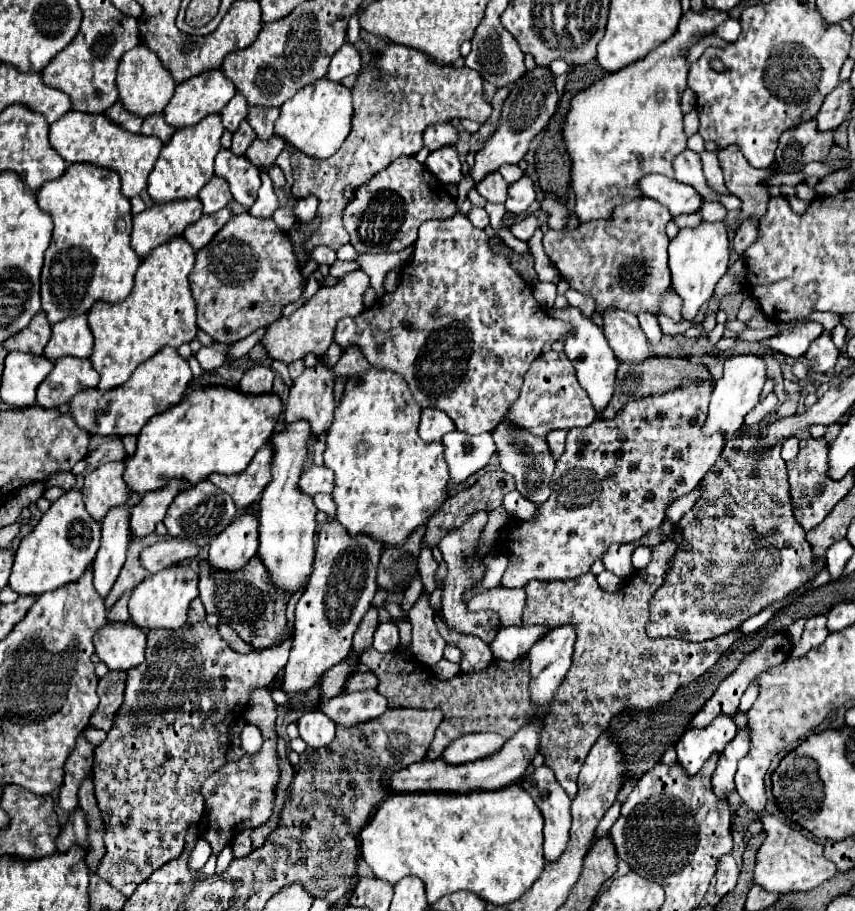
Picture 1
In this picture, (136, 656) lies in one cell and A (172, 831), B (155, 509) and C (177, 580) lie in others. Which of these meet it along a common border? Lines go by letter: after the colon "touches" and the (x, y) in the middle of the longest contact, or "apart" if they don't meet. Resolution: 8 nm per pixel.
A: touches (144, 654)
B: apart
C: touches (137, 626)

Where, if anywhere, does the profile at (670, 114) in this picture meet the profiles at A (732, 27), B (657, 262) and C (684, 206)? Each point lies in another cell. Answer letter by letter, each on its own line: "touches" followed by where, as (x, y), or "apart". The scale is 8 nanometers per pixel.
A: touches (721, 25)
B: touches (598, 218)
C: touches (647, 175)

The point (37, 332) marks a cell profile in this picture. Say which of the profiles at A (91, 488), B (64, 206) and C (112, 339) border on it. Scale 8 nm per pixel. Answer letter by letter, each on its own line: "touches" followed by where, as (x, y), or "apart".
A: apart
B: touches (46, 317)
C: apart

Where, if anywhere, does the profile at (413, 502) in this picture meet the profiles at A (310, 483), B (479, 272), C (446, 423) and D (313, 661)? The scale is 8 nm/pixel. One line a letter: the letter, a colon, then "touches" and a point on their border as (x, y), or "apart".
A: touches (333, 477)
B: touches (404, 379)
C: touches (418, 432)
D: touches (359, 533)

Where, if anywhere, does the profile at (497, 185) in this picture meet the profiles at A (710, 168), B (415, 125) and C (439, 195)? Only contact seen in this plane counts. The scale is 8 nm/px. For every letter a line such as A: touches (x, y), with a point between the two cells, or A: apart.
A: apart
B: apart
C: apart

